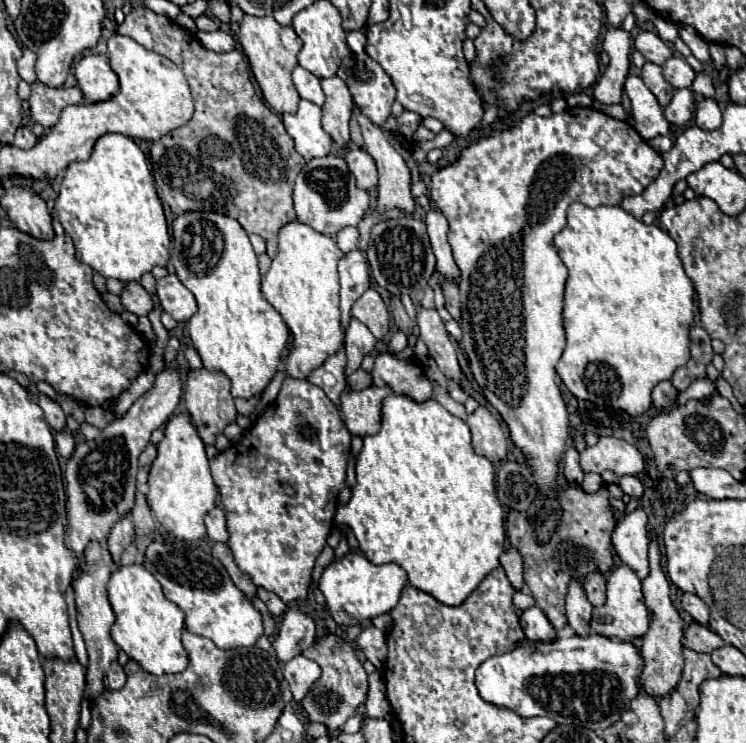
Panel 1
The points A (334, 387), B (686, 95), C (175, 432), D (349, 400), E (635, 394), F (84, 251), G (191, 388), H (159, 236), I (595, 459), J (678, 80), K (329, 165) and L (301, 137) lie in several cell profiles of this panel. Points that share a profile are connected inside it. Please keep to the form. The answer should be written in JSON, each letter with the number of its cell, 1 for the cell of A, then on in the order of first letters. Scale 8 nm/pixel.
{"A":1,"B":2,"C":3,"D":4,"E":5,"F":6,"G":7,"H":6,"I":8,"J":9,"K":10,"L":11}

